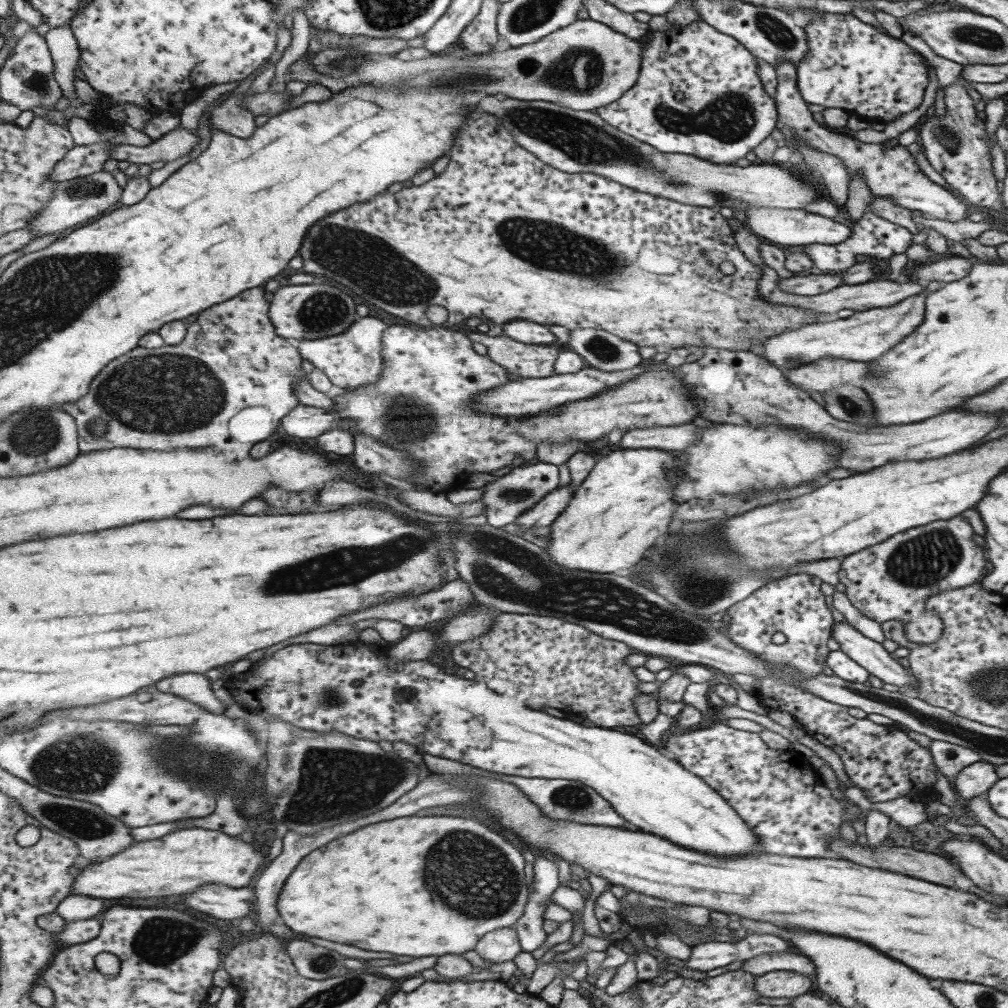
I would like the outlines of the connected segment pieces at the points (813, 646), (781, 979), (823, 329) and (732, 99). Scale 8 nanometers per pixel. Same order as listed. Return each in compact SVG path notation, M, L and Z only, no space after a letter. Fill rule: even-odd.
M811 574L786 575L770 580L727 609L729 625L722 629L724 634L737 647L757 655L770 666L791 666L799 679L811 679L821 674L830 653L827 640L833 626L831 611L819 591L821 582ZM775 632L783 634L783 644L771 642Z
M774 970L754 978L754 989L767 998L793 998L806 993L811 986L808 975L786 970Z
M932 280L924 284L924 291L918 295L905 297L901 302L893 306L870 308L855 313L845 320L821 320L821 324L801 326L799 330L791 330L785 334L779 334L775 338L769 338L763 342L765 360L773 362L777 368L795 368L803 362L819 360L821 356L831 358L845 358L845 360L859 360L867 362L873 360L887 350L891 350L899 340L909 336L917 326L923 322L925 297L943 286L943 282Z
M703 21L687 26L671 25L665 31L649 31L642 39L637 80L609 105L594 109L609 126L661 153L687 154L715 165L734 165L755 149L773 130L776 108L757 76L756 59L733 37L717 32Z

